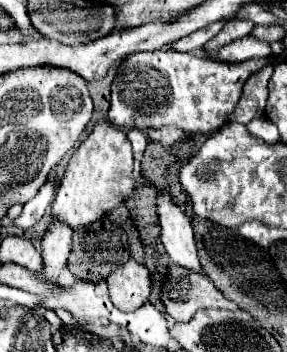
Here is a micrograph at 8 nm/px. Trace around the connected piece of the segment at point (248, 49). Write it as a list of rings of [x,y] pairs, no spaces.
[[[245,36],[241,40],[235,40],[235,42],[223,46],[219,50],[219,54],[213,58],[221,60],[221,62],[243,62],[249,58],[263,58],[269,54],[271,54],[271,48],[267,42],[259,42],[251,36]]]

